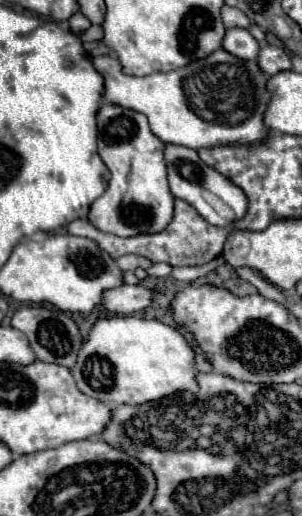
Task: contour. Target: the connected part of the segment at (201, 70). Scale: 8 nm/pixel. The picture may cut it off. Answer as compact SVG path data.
M220 49L210 57L194 61L182 69L152 73L146 77L126 75L120 61L110 55L98 55L92 59L92 63L104 77L104 101L144 113L150 121L152 133L164 143L174 143L198 151L212 145L256 145L256 141L264 141L264 137L268 137L268 129L264 125L264 111L270 101L270 93L266 89L268 77L256 61L244 61Z

